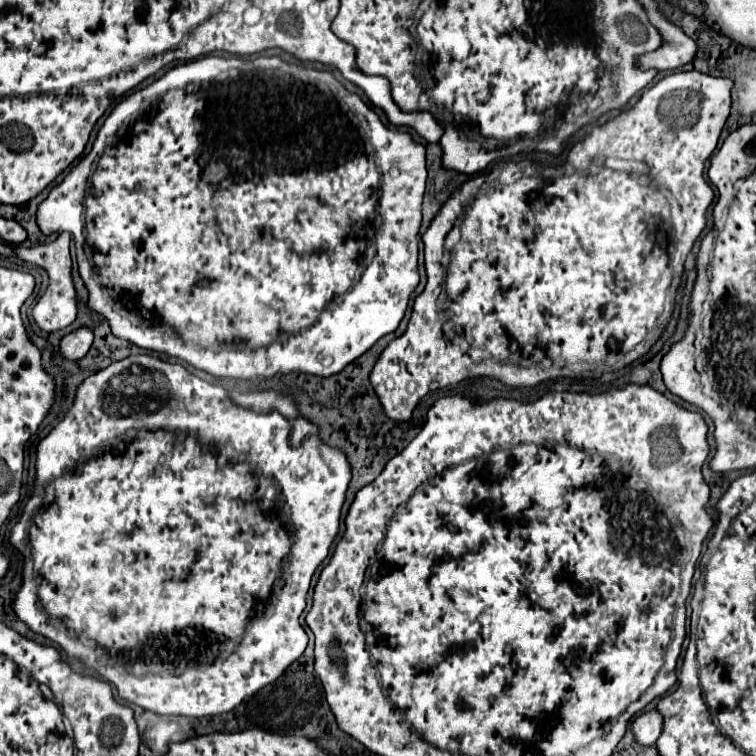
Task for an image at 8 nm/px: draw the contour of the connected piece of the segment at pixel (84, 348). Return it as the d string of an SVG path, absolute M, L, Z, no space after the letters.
M82 326L70 334L66 334L60 342L60 352L70 360L80 360L86 356L94 340L94 332L88 326Z

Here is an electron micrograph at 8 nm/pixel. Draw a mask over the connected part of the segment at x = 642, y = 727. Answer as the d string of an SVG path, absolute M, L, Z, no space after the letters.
M650 710L650 712L636 716L634 722L632 722L636 742L646 744L646 746L654 744L656 738L660 738L662 726L664 726L664 718L660 718L660 714L656 710Z

